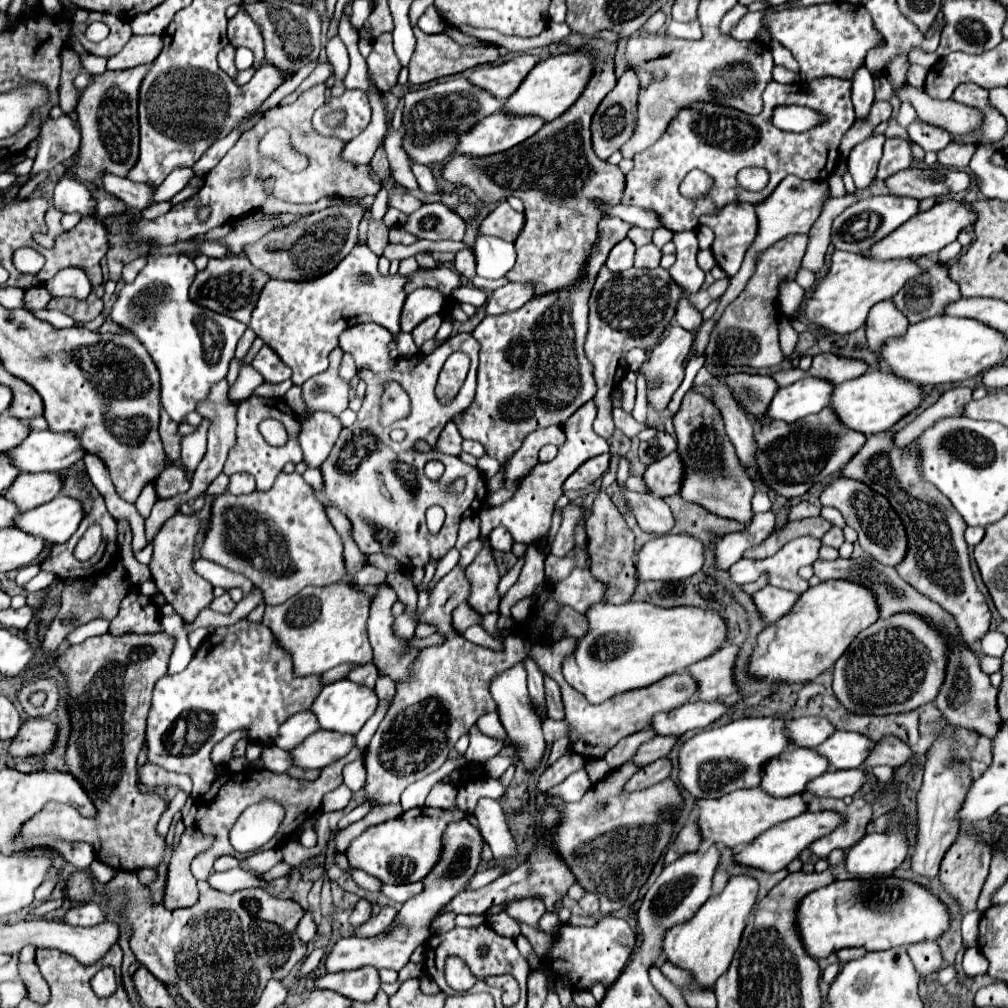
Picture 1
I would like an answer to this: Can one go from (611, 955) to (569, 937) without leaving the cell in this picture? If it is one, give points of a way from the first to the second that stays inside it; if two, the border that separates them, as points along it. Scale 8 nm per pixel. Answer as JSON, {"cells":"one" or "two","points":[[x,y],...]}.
{"cells":"one","points":[[579,954],[578,943]]}

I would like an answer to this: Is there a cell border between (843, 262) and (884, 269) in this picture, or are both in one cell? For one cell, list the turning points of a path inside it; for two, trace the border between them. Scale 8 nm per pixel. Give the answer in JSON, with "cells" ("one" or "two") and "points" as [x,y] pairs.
{"cells":"one","points":[[862,274]]}

